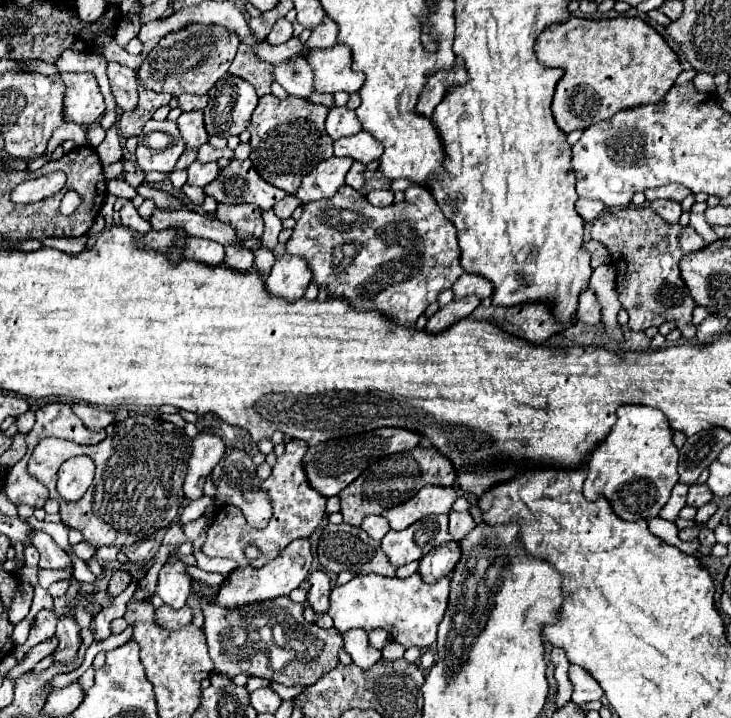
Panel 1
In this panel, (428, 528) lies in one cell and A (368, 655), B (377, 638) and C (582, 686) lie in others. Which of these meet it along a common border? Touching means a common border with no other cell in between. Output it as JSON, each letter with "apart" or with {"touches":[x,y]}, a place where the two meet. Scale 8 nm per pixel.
{"A":"apart","B":"apart","C":"apart"}

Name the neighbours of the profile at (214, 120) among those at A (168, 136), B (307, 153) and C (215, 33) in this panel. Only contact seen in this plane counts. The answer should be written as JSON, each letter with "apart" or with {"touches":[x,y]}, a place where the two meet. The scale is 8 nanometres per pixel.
{"A":"apart","B":{"touches":[252,112]},"C":{"touches":[215,83]}}

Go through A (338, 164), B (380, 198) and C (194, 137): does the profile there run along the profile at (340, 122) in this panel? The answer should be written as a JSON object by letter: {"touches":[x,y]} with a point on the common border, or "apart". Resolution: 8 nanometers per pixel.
{"A":"apart","B":"apart","C":"apart"}

